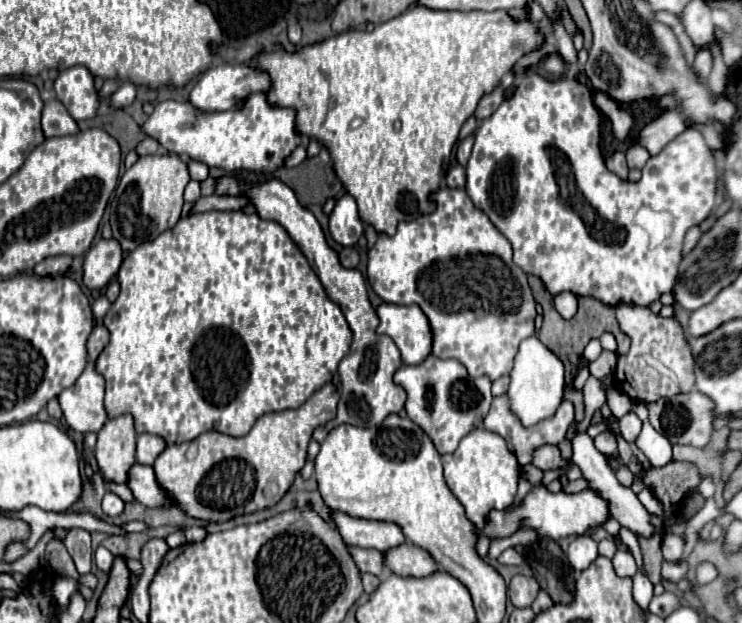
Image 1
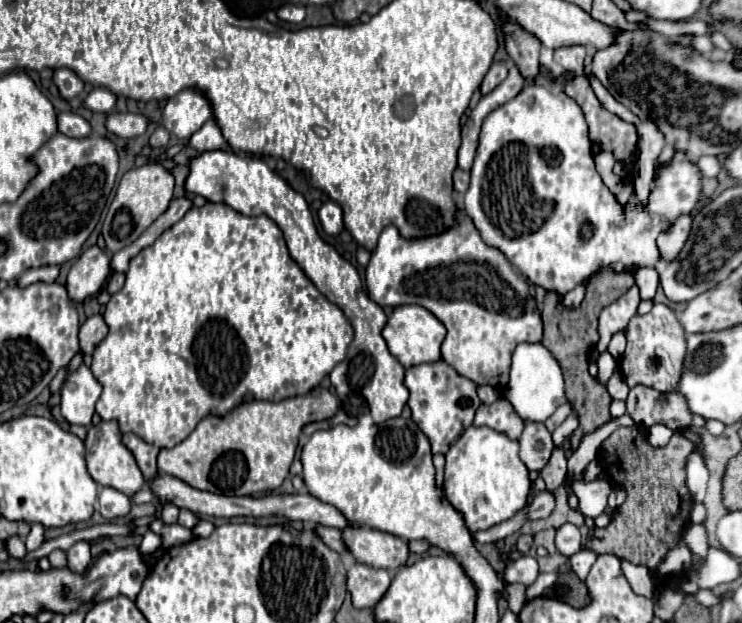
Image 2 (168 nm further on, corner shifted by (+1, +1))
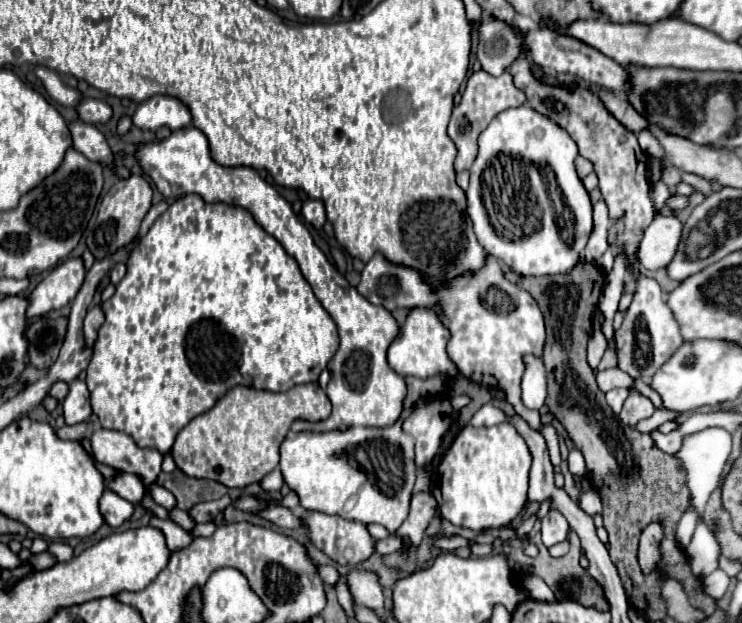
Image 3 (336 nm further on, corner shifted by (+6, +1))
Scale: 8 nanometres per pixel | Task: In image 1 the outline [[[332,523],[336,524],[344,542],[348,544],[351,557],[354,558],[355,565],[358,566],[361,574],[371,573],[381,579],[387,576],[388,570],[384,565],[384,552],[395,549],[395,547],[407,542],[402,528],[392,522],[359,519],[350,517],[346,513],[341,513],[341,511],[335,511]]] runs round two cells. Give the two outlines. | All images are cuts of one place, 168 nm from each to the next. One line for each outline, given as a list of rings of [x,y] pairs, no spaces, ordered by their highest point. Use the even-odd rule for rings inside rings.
[[[335,511],[332,523],[336,524],[348,546],[385,552],[407,542],[402,528],[392,522],[359,519]]]
[[[349,546],[349,550],[361,574],[371,573],[381,579],[387,576],[384,552],[376,549],[362,549],[358,546]]]

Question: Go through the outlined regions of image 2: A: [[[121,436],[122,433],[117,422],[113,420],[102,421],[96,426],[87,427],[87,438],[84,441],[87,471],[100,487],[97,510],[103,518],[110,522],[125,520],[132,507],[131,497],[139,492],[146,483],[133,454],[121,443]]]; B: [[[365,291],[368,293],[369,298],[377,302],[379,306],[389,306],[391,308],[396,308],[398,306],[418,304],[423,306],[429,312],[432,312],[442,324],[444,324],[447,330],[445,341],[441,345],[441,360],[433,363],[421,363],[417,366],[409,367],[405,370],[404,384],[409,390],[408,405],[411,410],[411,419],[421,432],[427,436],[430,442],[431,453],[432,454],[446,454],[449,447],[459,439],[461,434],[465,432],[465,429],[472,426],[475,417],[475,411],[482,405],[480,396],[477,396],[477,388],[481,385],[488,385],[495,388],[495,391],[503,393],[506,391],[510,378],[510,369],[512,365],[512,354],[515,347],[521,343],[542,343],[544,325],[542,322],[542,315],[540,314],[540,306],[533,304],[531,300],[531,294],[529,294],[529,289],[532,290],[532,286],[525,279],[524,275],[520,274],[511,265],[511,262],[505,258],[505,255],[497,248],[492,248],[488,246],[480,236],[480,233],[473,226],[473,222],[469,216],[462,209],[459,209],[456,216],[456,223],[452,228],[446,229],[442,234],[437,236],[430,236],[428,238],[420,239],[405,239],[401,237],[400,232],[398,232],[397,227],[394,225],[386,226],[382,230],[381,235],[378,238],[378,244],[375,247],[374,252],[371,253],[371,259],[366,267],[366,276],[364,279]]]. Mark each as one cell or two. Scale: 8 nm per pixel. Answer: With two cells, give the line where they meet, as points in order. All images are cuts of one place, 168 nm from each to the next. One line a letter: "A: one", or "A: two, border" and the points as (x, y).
A: two, border (100, 487), (114, 487), (130, 498)
B: two, border (442, 359), (461, 375), (478, 385)

